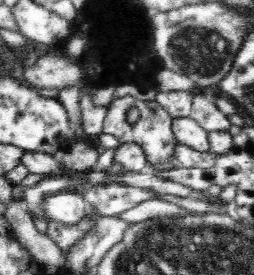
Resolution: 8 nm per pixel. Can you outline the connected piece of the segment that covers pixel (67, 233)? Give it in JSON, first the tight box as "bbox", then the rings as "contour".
{"bbox":[46,206,100,259],"contour":[[[88,206],[88,209],[91,208],[91,211],[94,212],[94,215],[91,218],[87,218],[86,215],[80,219],[80,223],[74,223],[74,225],[64,225],[63,223],[58,223],[54,219],[48,221],[48,228],[46,235],[50,236],[56,242],[56,245],[62,250],[62,259],[65,259],[65,253],[74,245],[80,243],[83,235],[86,232],[89,232],[96,223],[96,220],[100,216],[93,207]]]}

